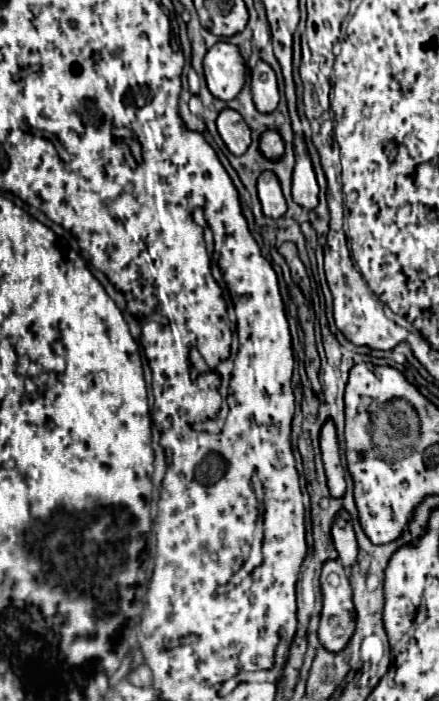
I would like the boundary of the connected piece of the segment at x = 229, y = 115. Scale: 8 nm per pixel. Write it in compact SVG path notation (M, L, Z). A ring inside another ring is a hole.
M223 109L219 113L217 129L233 155L243 155L251 145L251 129L245 119L233 109Z

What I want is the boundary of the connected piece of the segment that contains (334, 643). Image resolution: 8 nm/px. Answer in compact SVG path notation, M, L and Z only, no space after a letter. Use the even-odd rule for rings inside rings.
M327 561L321 573L323 611L319 625L319 641L331 653L343 651L355 631L355 607L347 569L341 561Z

